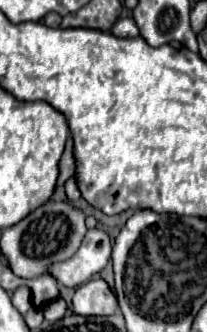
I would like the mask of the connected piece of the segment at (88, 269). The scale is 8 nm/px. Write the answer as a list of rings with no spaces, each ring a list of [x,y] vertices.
[[[94,228],[88,230],[80,250],[70,260],[52,264],[48,272],[62,286],[76,288],[86,284],[94,274],[102,272],[108,262],[110,262],[110,238],[104,230]]]

